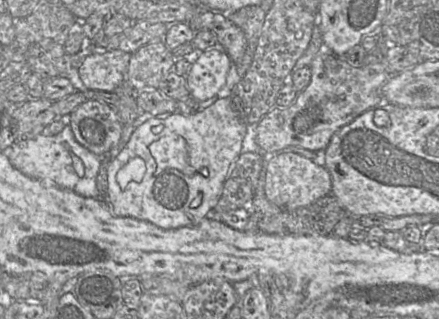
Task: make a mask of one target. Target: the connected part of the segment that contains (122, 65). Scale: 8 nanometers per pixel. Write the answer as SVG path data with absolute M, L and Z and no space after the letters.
M119 49L92 51L79 68L83 85L90 91L114 92L126 81L129 58Z

